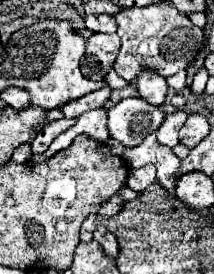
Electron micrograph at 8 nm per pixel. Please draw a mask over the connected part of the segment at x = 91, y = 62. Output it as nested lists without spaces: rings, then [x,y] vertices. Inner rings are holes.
[[[94,34],[86,40],[86,54],[80,60],[80,70],[90,80],[104,80],[118,54],[118,34]]]

